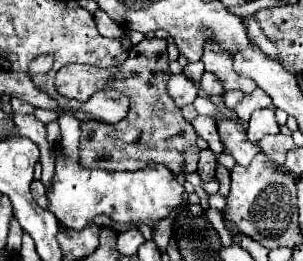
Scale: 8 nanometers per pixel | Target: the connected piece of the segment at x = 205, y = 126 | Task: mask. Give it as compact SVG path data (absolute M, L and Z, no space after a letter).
M197 116L193 122L193 128L195 132L209 144L209 150L215 152L215 156L223 154L223 142L219 138L219 132L217 132L217 126L215 126L215 120L209 118L209 116Z

